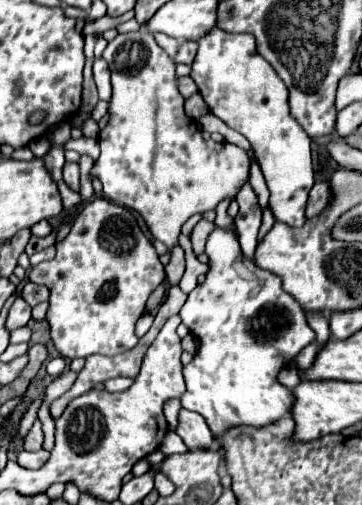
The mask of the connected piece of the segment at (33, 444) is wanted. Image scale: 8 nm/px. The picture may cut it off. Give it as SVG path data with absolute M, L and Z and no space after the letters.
M36 422L36 430L32 430L30 438L24 440L24 450L40 450L42 448L42 440L44 440L44 436L42 436L42 424Z

